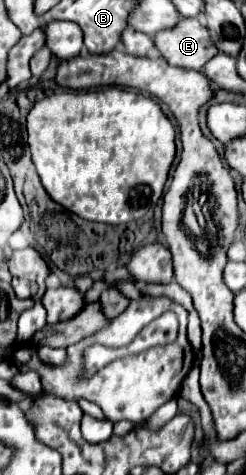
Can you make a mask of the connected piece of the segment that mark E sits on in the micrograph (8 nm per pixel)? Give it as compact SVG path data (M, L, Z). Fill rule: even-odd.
M188 17L180 19L176 29L160 31L154 37L154 43L168 63L196 71L200 71L218 53L202 21Z

